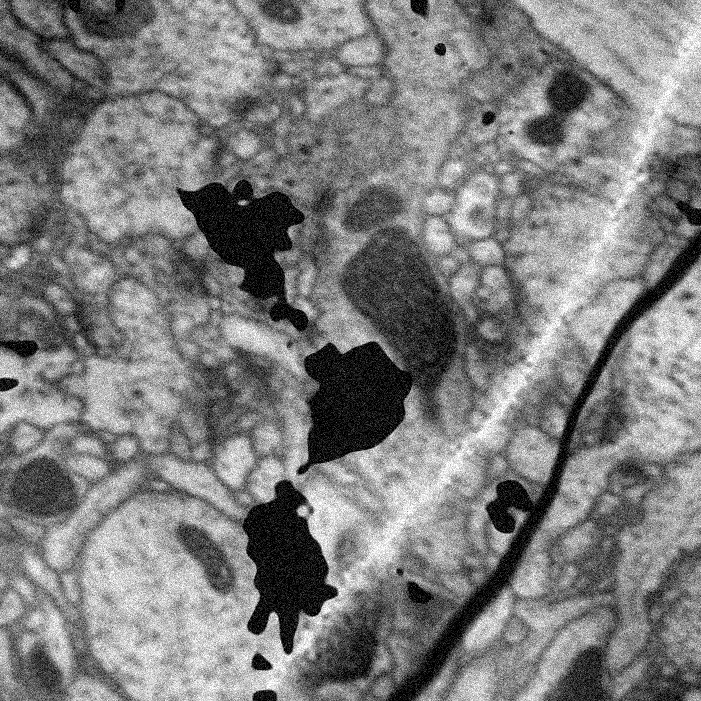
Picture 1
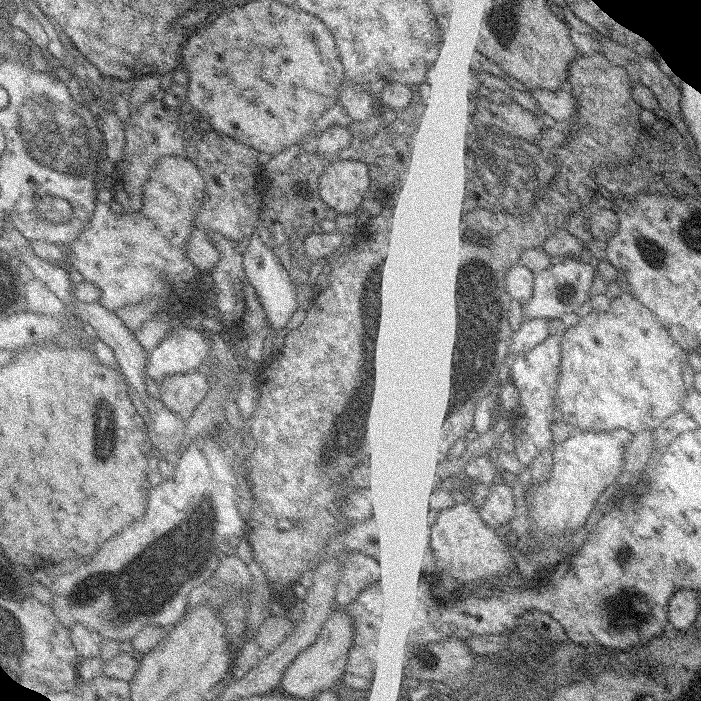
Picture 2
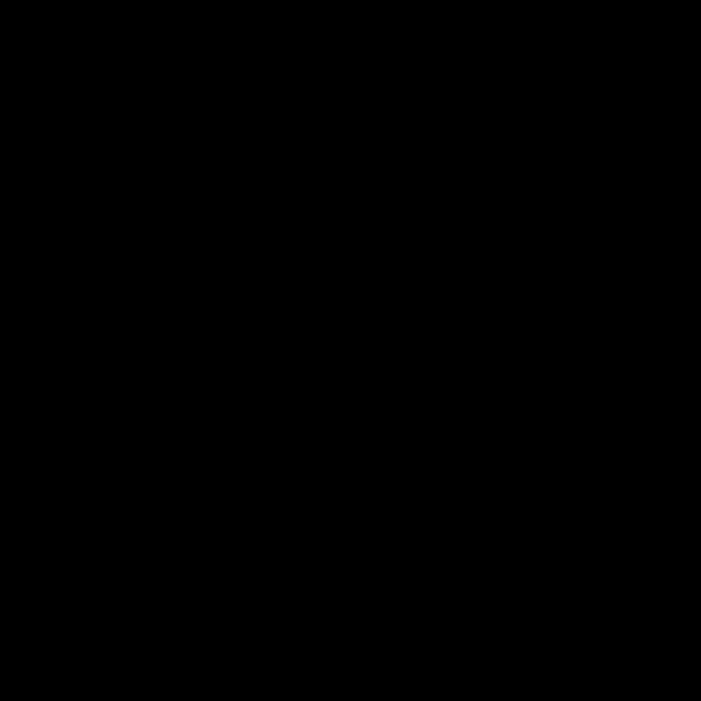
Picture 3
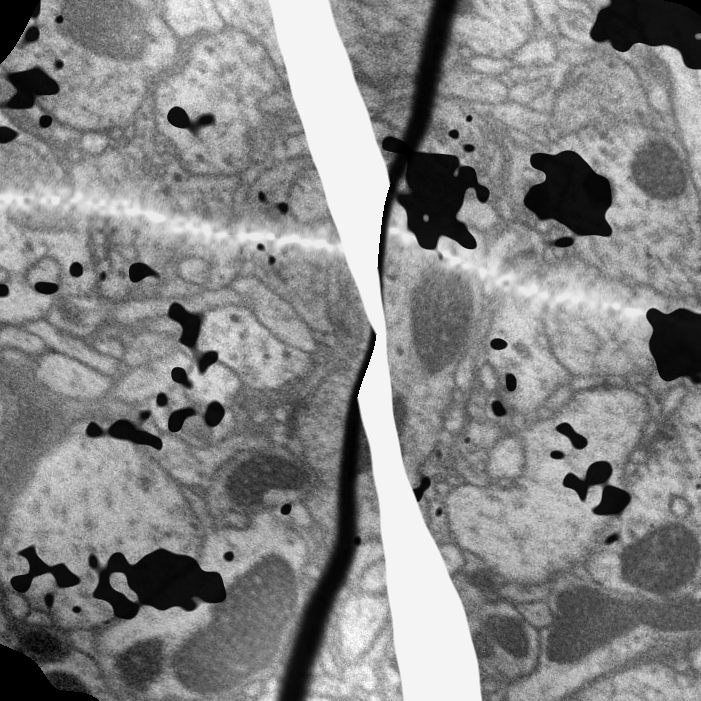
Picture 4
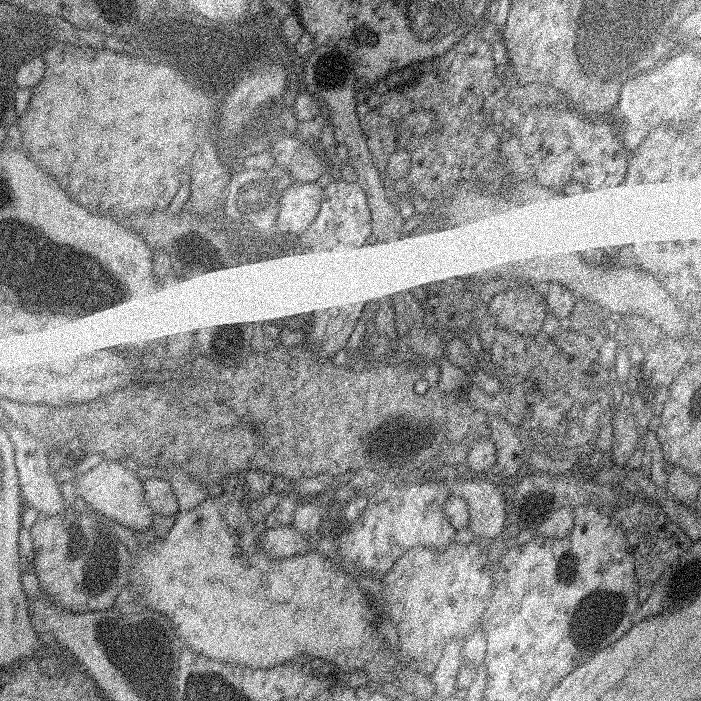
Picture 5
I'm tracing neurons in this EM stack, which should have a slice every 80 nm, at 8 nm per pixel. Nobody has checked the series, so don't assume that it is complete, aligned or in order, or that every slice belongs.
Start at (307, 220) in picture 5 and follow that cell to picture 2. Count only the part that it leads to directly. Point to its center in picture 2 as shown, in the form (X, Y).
(184, 351)

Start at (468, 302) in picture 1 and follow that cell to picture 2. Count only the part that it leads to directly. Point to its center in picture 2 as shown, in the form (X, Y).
(531, 334)

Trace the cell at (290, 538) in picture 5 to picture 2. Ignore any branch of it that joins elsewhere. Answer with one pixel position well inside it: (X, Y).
(498, 509)

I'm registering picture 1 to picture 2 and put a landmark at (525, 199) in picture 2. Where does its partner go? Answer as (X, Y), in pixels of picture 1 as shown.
(394, 153)

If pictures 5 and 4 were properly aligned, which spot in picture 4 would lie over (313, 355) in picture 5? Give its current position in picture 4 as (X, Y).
(329, 398)

